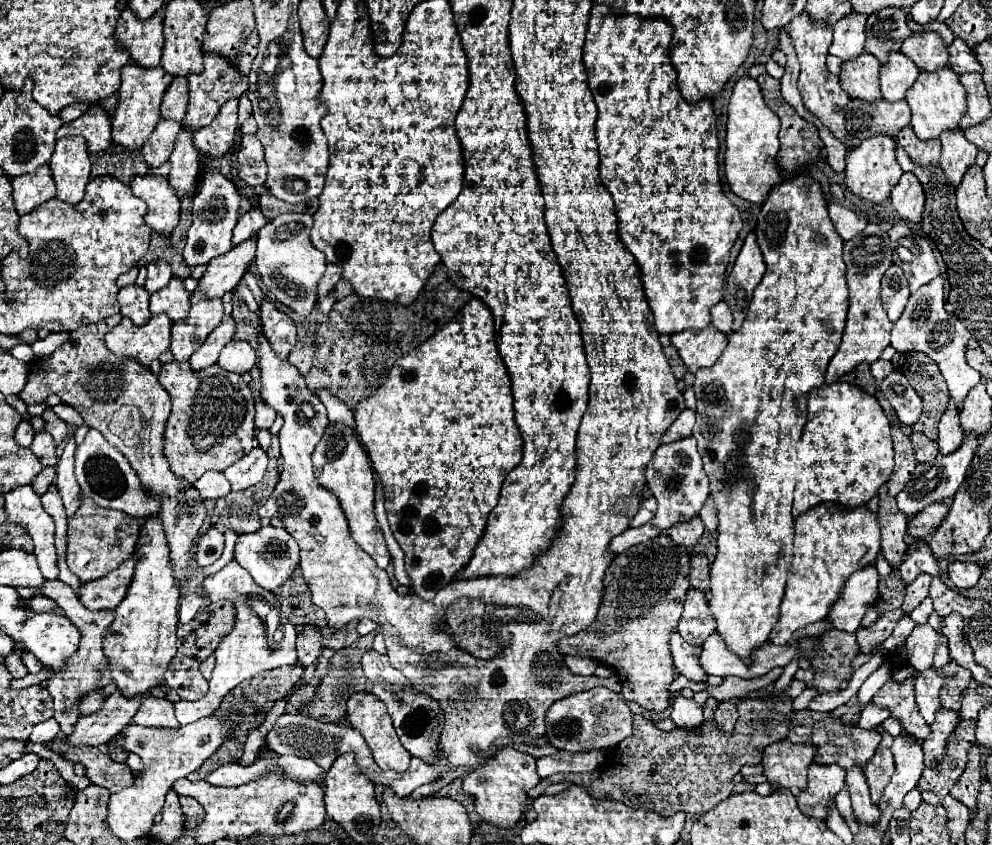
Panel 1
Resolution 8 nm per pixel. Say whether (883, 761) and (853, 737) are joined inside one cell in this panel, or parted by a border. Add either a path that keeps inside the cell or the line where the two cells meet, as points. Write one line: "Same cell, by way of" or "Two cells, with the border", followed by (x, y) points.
Two cells, with the border (862, 767), (867, 766), (868, 761), (874, 756), (874, 753), (876, 753), (876, 749), (878, 749), (880, 743), (882, 742), (882, 734), (877, 729)

